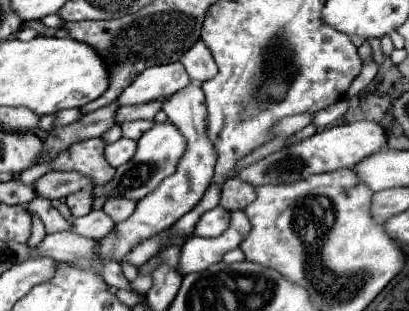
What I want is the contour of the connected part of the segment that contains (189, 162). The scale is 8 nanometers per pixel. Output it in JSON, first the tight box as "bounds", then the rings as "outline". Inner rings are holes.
{"bounds":[99,84,217,262],"outline":[[[189,84],[187,88],[175,92],[175,96],[171,96],[165,106],[163,106],[165,114],[169,116],[169,122],[175,124],[179,128],[179,132],[185,136],[187,140],[187,150],[183,154],[183,158],[177,164],[177,170],[173,176],[165,178],[159,188],[155,188],[147,198],[137,202],[135,212],[125,220],[115,224],[115,232],[117,236],[105,236],[99,242],[99,254],[105,260],[117,260],[121,262],[123,256],[137,246],[139,242],[171,228],[171,224],[175,224],[183,214],[191,212],[199,200],[203,198],[205,190],[211,184],[211,178],[215,174],[215,162],[217,162],[217,152],[213,142],[207,136],[207,104],[205,104],[205,96],[201,86],[197,84]]]}

